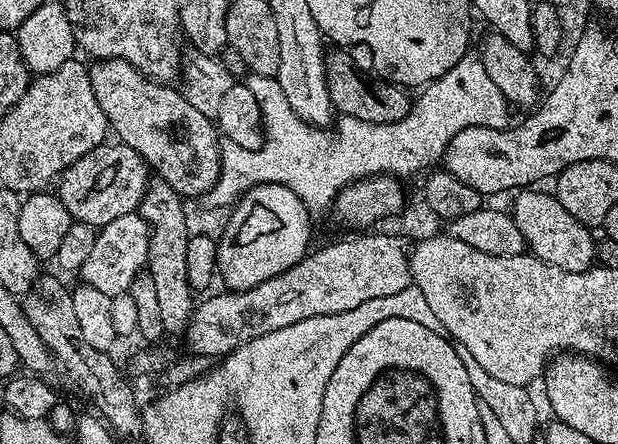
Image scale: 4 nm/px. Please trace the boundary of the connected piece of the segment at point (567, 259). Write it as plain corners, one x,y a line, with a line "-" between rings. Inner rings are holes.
534,189
519,192
513,200
512,216
523,233
527,248
538,259
569,271
589,271
595,266
591,228
576,221
576,217
572,217
553,194
539,193

